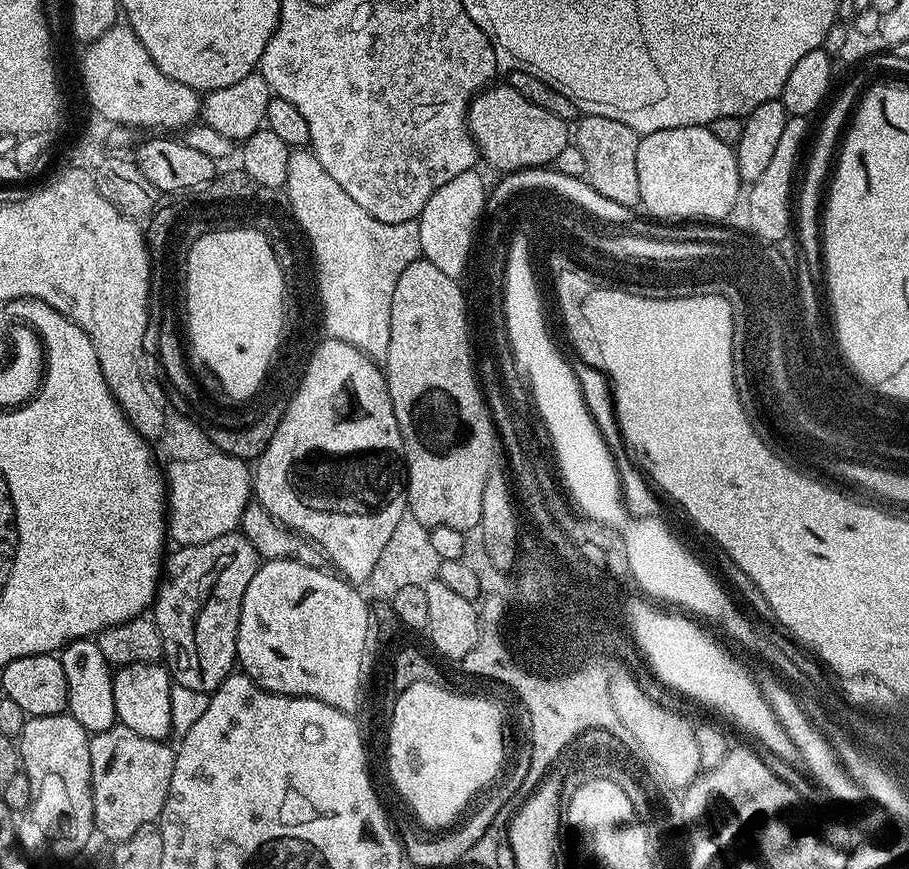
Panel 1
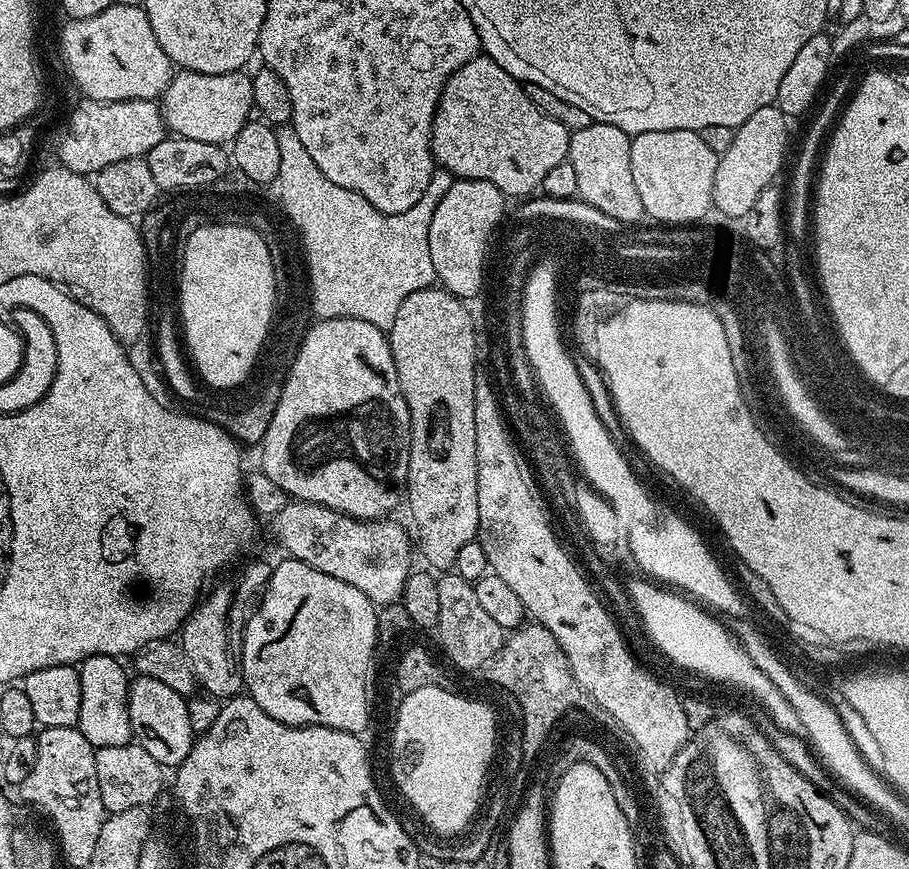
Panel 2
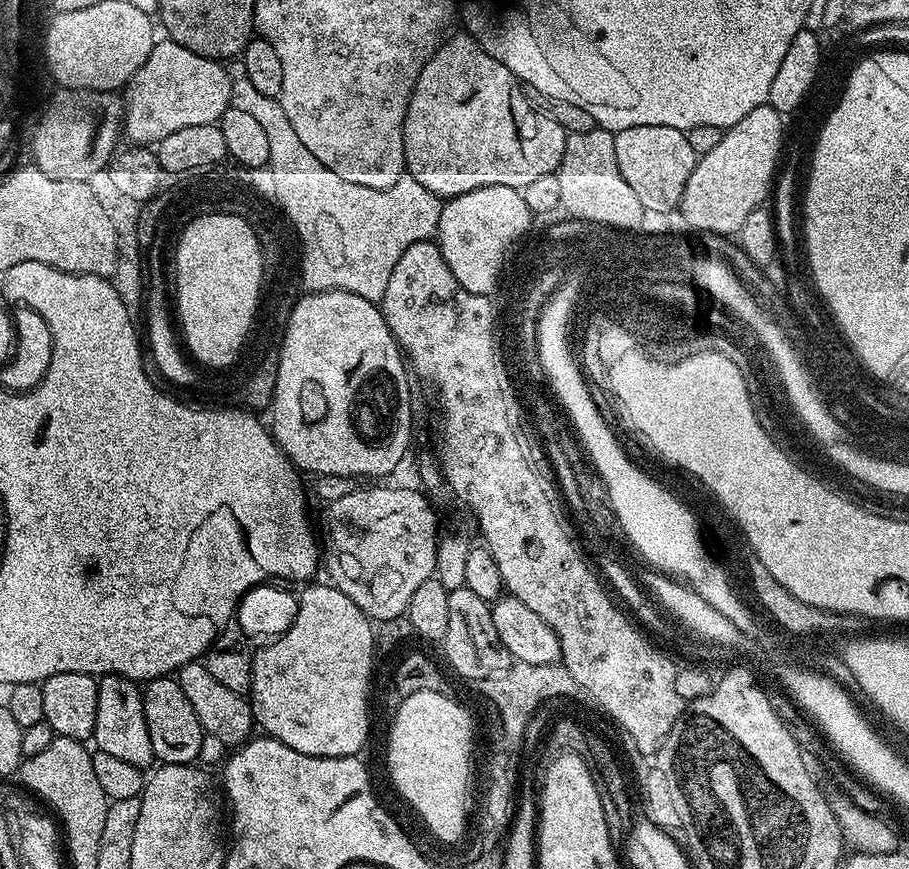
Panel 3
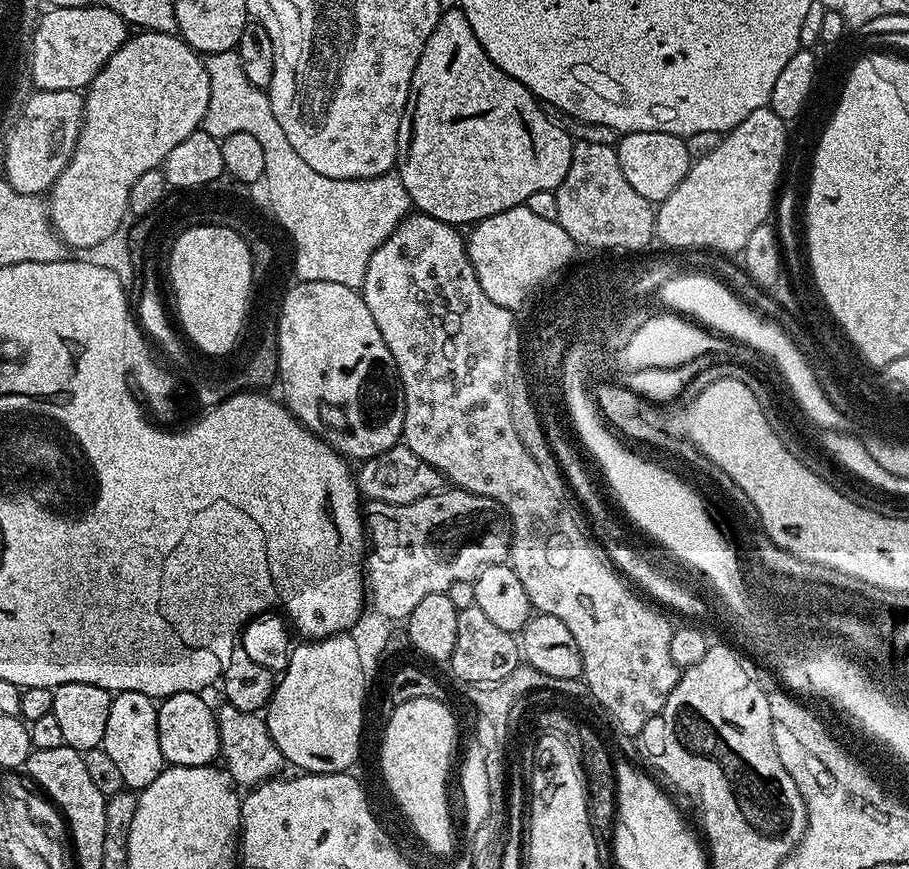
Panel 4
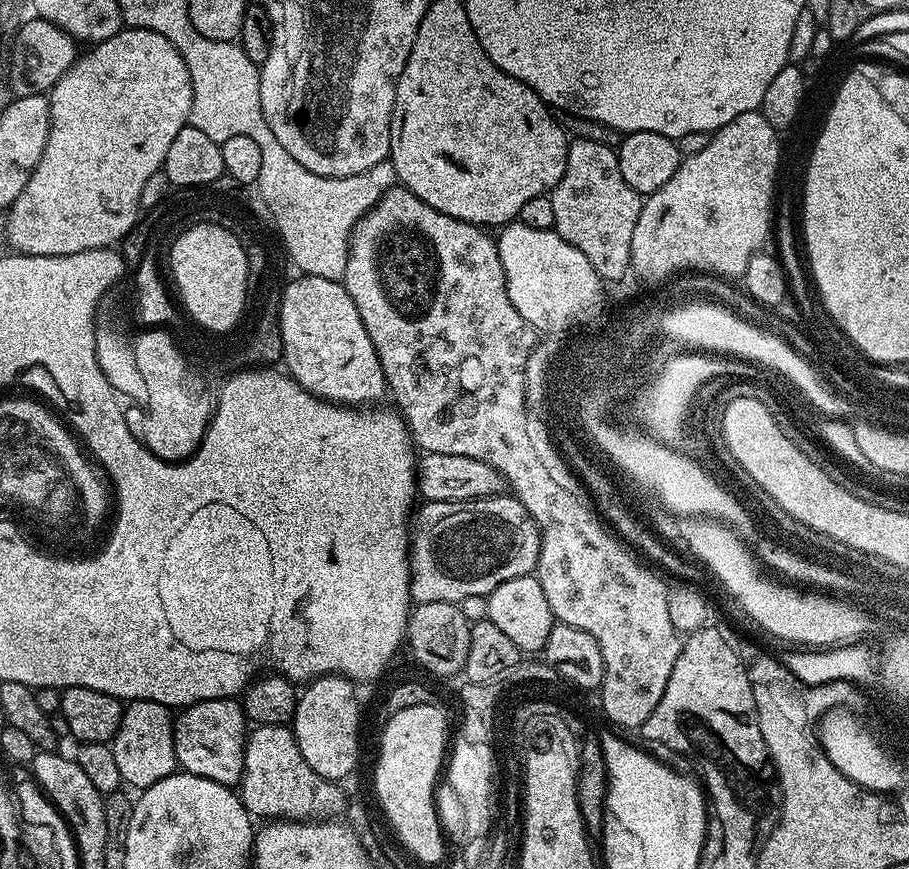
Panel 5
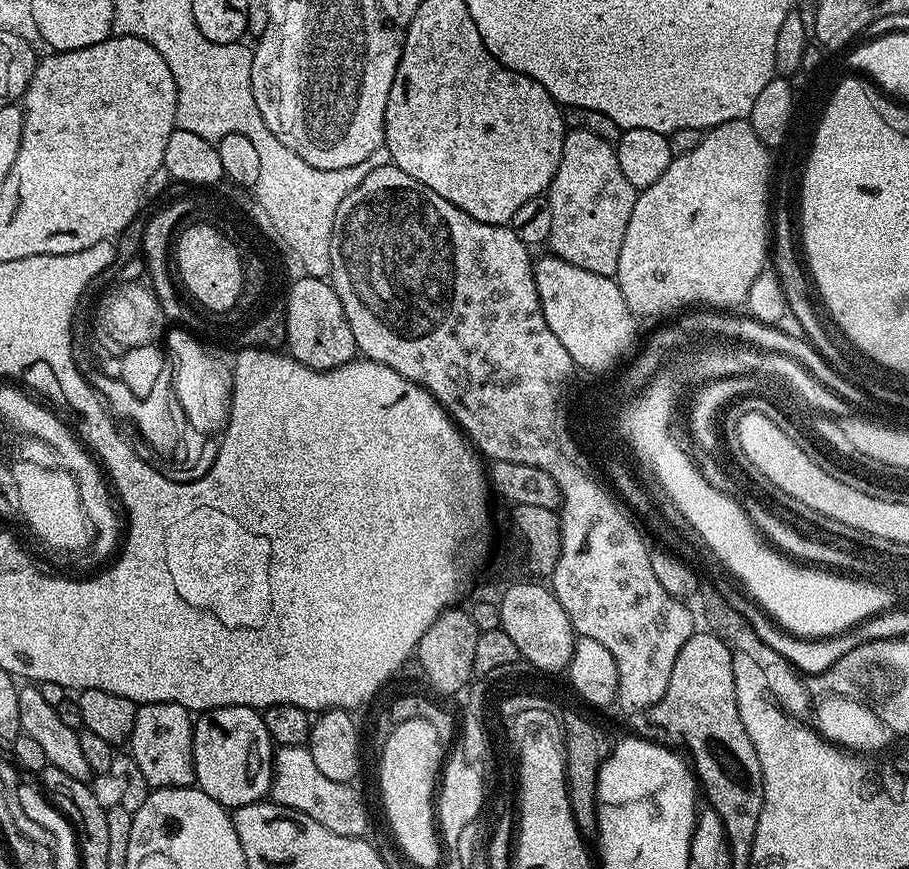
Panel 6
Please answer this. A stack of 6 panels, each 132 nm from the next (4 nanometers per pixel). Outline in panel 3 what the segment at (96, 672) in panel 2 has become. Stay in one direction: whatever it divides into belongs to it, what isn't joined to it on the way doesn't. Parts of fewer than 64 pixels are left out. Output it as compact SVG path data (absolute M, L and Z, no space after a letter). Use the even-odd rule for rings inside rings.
M102 676L97 683L97 692L98 708L94 714L92 731L95 747L120 759L121 762L130 762L130 766L135 768L151 769L157 757L154 754L154 746L150 746L152 732L146 730L144 694L141 685L137 681L128 680L125 676Z

